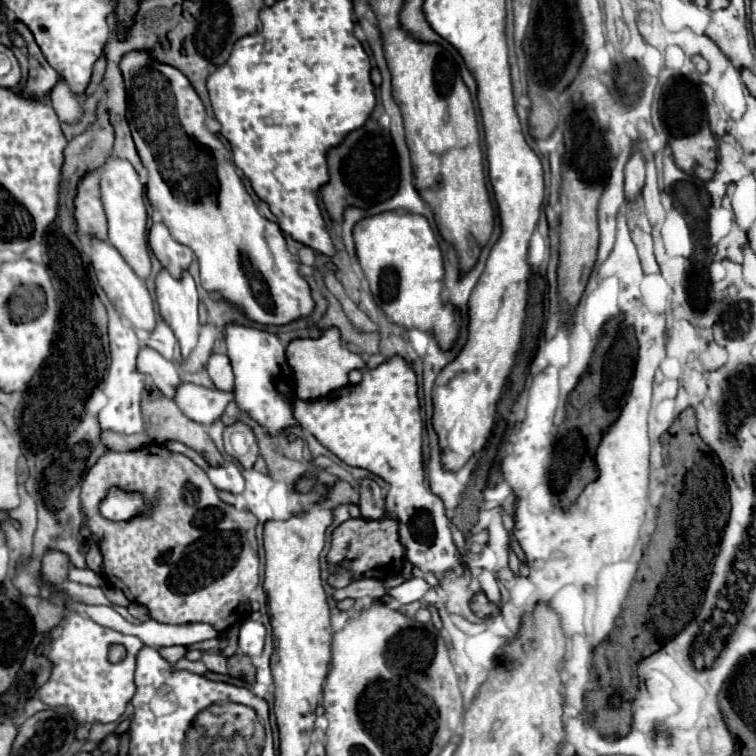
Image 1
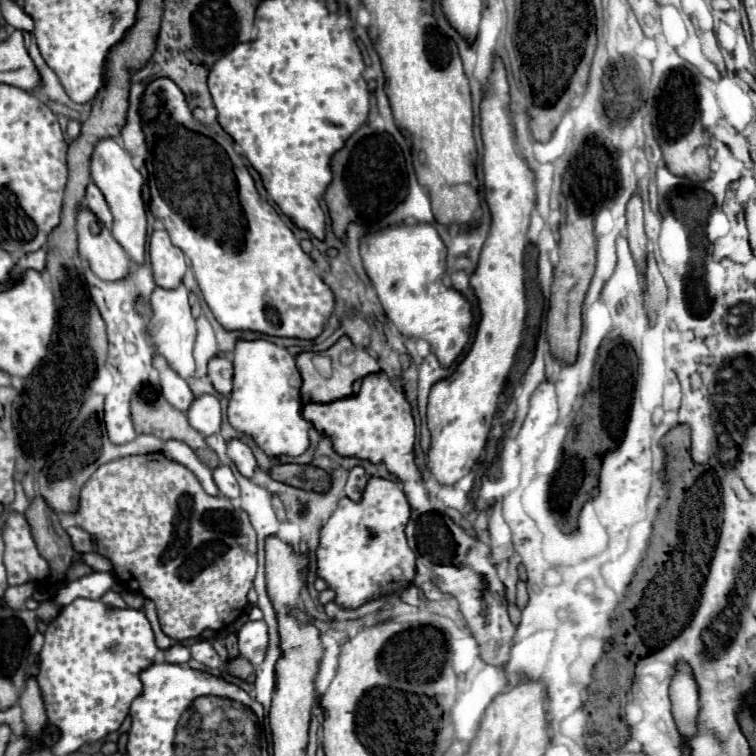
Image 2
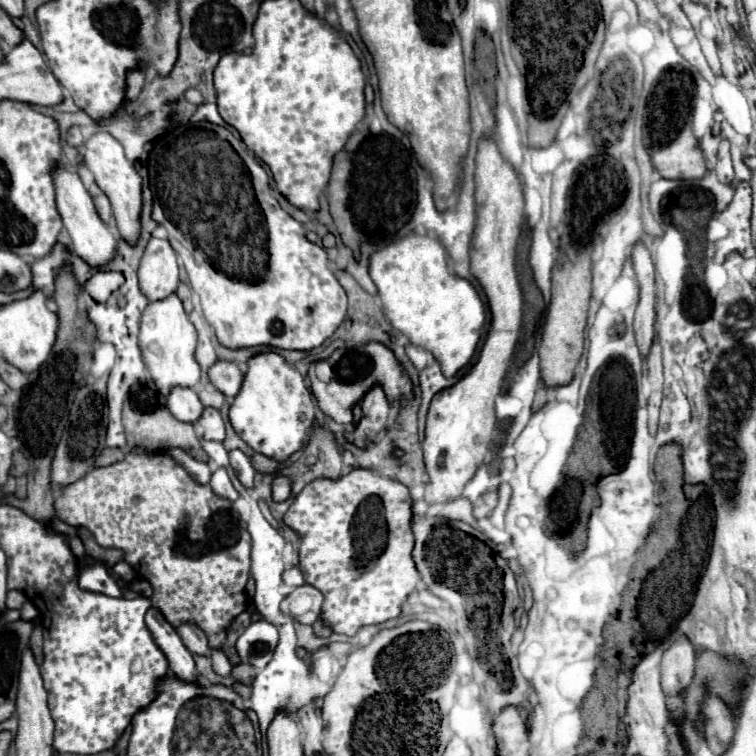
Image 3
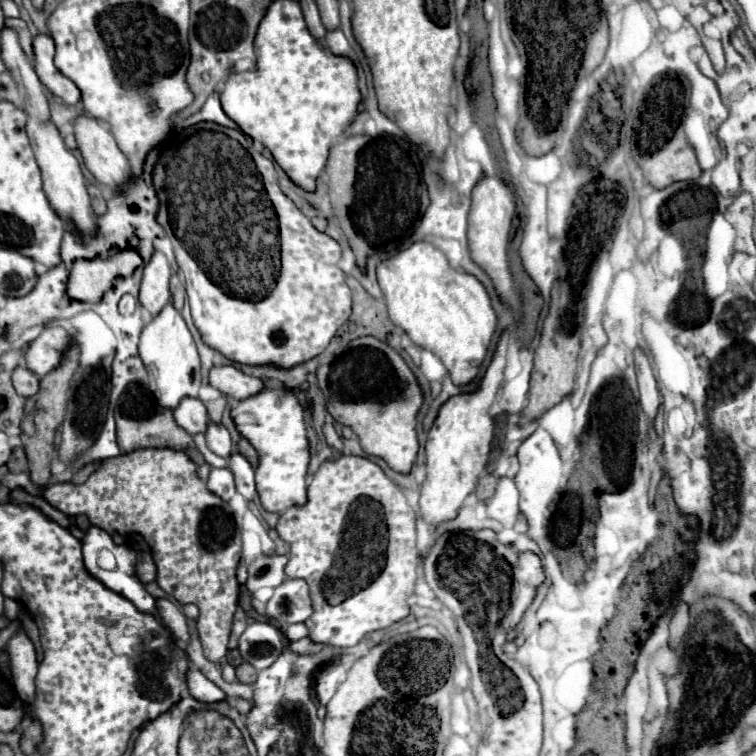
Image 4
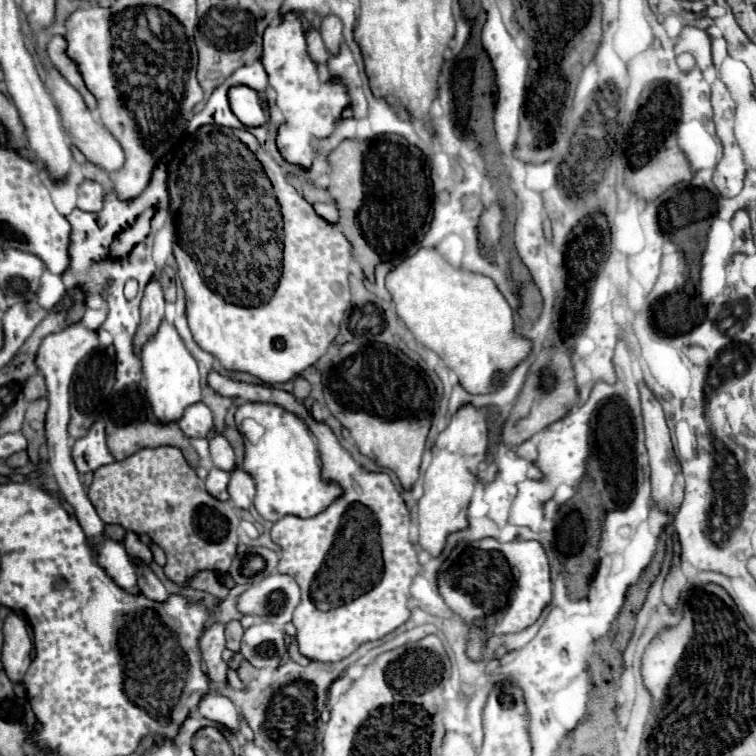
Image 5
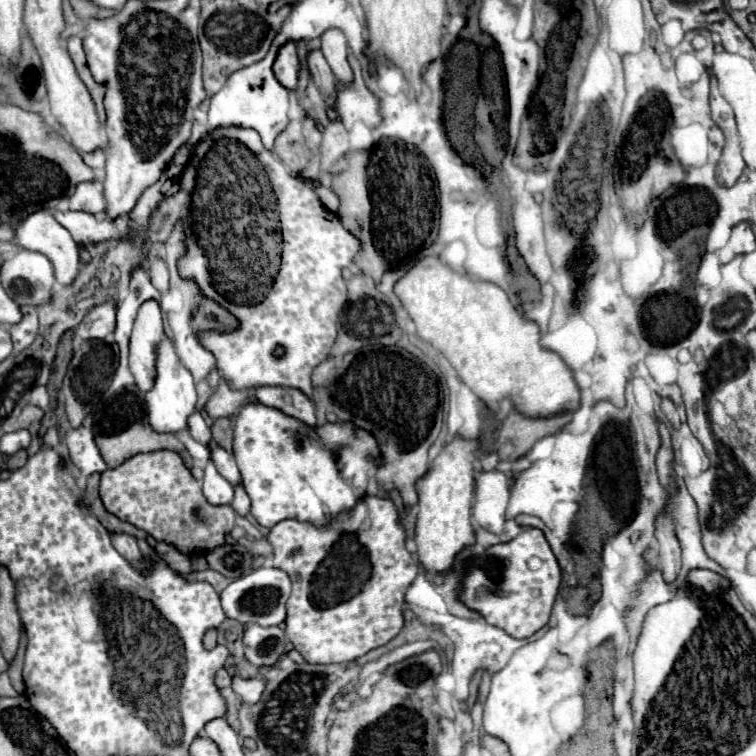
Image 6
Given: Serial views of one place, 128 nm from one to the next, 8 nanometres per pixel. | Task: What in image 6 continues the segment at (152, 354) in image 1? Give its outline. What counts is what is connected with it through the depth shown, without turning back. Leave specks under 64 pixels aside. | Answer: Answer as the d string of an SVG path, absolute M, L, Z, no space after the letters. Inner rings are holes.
M194 412L190 418L188 418L188 430L192 434L194 440L198 440L200 444L206 444L210 448L214 448L214 440L212 440L212 434L210 434L210 428L208 424L204 422L204 418L200 416L200 412Z

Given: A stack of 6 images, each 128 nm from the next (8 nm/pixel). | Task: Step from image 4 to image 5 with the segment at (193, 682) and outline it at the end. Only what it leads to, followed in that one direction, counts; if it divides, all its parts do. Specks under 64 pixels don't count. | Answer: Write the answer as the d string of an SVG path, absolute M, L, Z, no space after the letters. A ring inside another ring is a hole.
M210 692L208 696L204 696L204 700L200 702L200 708L198 708L198 714L202 718L222 726L224 730L228 730L232 734L236 734L240 728L240 716L238 716L234 704L220 694Z

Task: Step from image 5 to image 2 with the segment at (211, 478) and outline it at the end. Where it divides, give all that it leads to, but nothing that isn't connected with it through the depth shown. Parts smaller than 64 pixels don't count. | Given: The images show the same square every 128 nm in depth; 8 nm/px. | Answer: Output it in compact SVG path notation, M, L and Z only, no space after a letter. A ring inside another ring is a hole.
M218 466L214 470L214 482L216 482L220 494L224 494L226 498L238 498L240 496L236 478L234 478L234 474L232 474L232 470L228 466Z

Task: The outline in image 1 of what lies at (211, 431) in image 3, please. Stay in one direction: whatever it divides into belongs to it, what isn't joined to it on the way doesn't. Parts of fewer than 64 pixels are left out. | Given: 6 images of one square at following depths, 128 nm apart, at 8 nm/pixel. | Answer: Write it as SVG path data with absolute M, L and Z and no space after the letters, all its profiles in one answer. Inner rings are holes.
M184 382L176 390L176 398L174 400L176 400L178 408L190 420L208 426L208 424L214 424L222 416L226 404L230 400L234 400L234 394Z

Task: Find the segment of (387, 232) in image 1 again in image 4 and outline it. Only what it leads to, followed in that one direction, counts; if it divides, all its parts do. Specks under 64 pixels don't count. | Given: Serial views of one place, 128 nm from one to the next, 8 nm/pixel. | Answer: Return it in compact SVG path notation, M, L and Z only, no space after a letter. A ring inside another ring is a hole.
M416 242L408 250L378 266L378 284L384 292L388 314L414 344L434 352L458 386L470 384L486 358L496 332L496 312L484 284L466 272L456 272L446 256L428 242Z

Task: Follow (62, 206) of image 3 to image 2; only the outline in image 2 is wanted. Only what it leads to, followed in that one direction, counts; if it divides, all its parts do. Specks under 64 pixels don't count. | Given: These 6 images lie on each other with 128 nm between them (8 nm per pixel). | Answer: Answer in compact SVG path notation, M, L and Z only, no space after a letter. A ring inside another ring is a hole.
M80 204L76 210L76 232L78 252L98 278L120 280L128 274L130 258L112 232L96 218L94 212L88 210L86 204Z

